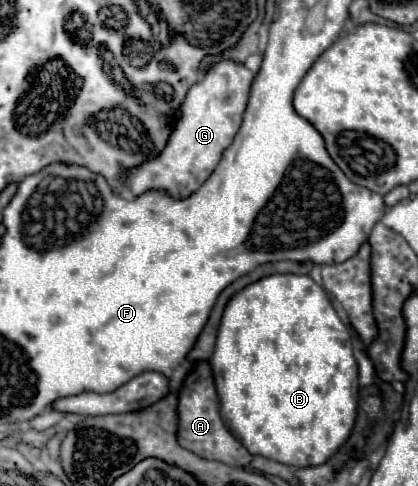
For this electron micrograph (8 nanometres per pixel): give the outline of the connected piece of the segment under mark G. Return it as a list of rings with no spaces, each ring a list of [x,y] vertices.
[[[225,61],[217,63],[203,81],[195,83],[179,109],[179,121],[175,121],[167,149],[155,161],[147,161],[147,165],[131,169],[129,189],[133,195],[139,197],[147,191],[165,191],[173,199],[187,199],[193,195],[215,171],[223,151],[231,145],[239,131],[253,79],[255,75],[245,65]]]

